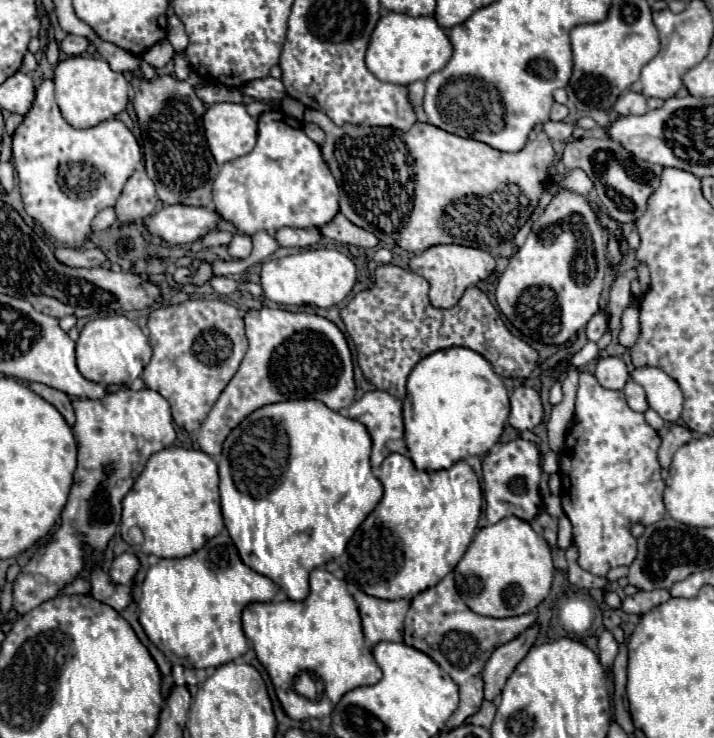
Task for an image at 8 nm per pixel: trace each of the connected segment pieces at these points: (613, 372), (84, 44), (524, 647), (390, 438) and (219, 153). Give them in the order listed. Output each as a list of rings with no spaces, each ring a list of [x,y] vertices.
[[[600,357],[594,375],[606,389],[622,389],[630,379],[626,363],[620,357]]]
[[[66,35],[66,39],[60,43],[66,55],[82,55],[88,49],[88,45],[88,39],[84,39],[82,35]]]
[[[538,625],[536,627],[530,627],[520,637],[516,637],[514,641],[498,647],[492,653],[492,657],[488,659],[488,663],[486,663],[484,671],[482,671],[484,699],[486,701],[496,701],[500,697],[502,687],[504,687],[508,675],[526,657],[526,653],[530,651],[536,635],[538,635]]]
[[[368,391],[362,399],[354,401],[350,407],[350,417],[360,421],[370,437],[372,437],[372,467],[380,467],[380,463],[390,455],[390,453],[402,453],[406,455],[406,441],[404,441],[404,423],[402,423],[402,401],[392,397],[386,391]]]
[[[216,103],[204,113],[204,133],[218,165],[254,149],[256,121],[240,103]]]

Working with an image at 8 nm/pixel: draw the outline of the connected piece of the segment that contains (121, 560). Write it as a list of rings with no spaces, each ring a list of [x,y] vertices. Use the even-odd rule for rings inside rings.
[[[124,553],[124,555],[116,557],[112,561],[112,567],[110,567],[112,583],[116,583],[116,585],[130,585],[134,575],[136,575],[136,571],[138,571],[138,567],[140,567],[140,563],[138,563],[136,555],[132,555],[132,553]]]

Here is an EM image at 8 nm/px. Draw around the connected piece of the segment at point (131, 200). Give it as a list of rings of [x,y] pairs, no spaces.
[[[134,171],[114,205],[116,219],[122,225],[138,223],[148,215],[152,215],[156,207],[158,207],[158,197],[154,191],[154,183],[144,171]]]

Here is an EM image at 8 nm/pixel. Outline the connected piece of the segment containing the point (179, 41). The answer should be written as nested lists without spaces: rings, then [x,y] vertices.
[[[176,15],[168,17],[168,41],[180,53],[184,53],[184,49],[188,45],[188,37],[184,33],[184,25],[182,25],[182,21]]]

